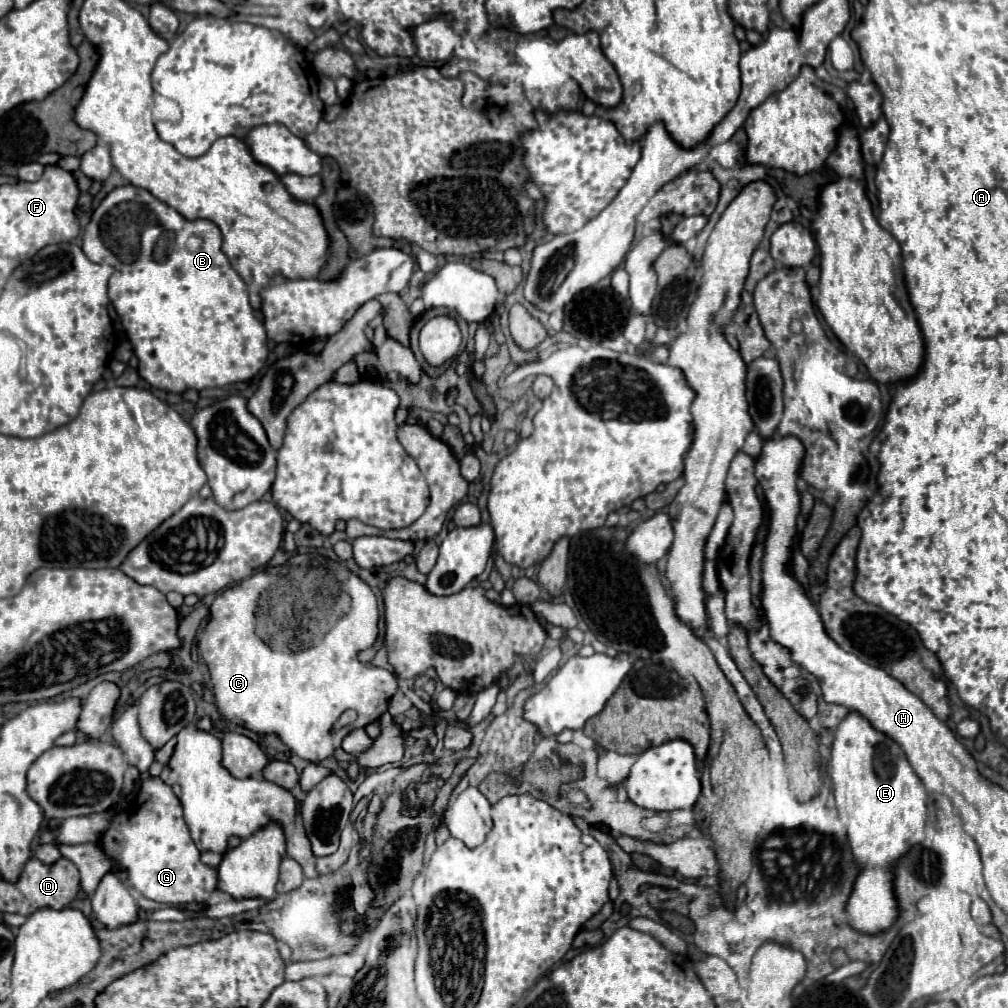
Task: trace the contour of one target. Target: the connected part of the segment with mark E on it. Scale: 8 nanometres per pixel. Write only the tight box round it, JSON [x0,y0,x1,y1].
[832,711,928,933]

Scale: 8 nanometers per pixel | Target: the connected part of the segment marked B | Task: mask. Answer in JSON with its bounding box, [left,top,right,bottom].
[82,185,270,393]

